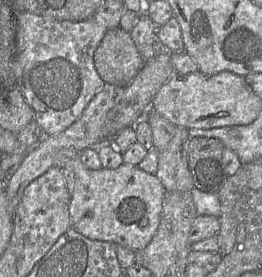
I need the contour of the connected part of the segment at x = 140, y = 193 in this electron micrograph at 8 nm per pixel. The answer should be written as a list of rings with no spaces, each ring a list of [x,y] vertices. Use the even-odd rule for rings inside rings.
[[[66,148],[54,155],[54,165],[66,167],[75,174],[75,187],[69,204],[71,228],[88,239],[112,242],[134,251],[146,247],[159,226],[166,194],[159,179],[137,165],[122,164],[115,169],[89,169],[81,162],[80,152]]]

